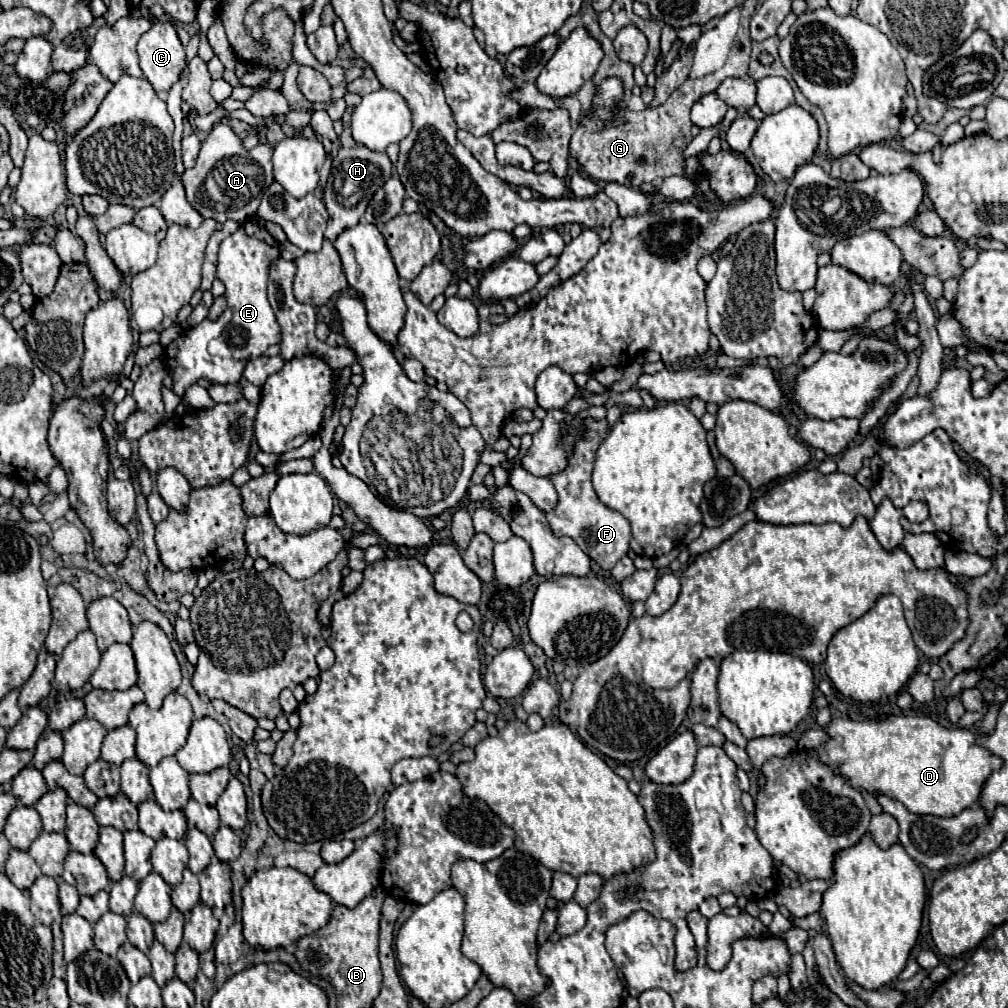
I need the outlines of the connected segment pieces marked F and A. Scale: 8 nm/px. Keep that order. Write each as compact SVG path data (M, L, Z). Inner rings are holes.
M592 417L584 419L584 433L576 441L576 445L568 457L568 467L550 477L556 487L556 493L558 493L558 503L552 511L546 513L546 519L548 519L554 535L572 537L578 543L578 547L606 571L610 571L616 565L616 561L628 553L630 539L632 539L628 519L622 513L606 507L598 499L598 495L592 487L592 481L590 481L592 467L594 467L594 453L608 433L610 433L610 423L606 419L600 419L600 421L596 421Z
M216 123L202 143L196 165L182 173L182 185L186 189L188 203L202 215L218 223L226 219L246 221L254 217L260 205L260 193L274 181L272 177L272 147L268 143L256 145L252 151L246 151L242 141L226 123Z

